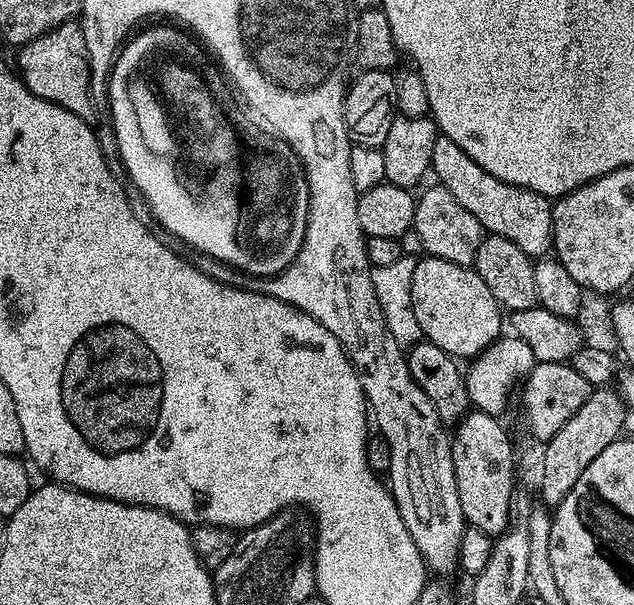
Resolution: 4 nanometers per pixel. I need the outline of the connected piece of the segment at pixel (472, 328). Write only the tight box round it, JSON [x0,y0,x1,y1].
[413,257,501,359]

